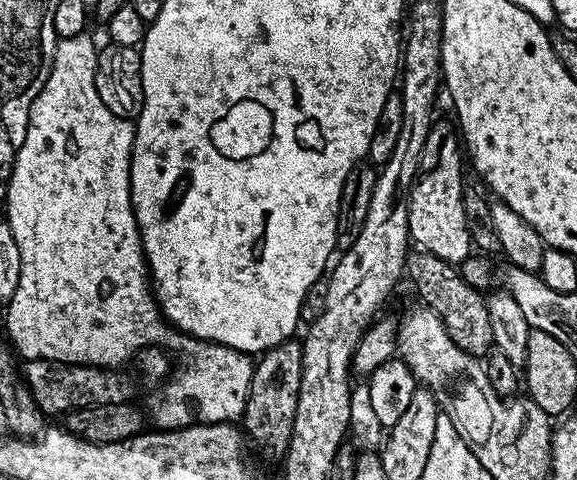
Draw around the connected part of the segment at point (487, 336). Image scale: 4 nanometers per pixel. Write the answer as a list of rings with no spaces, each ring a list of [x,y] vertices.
[[[412,250],[408,253],[405,273],[407,279],[412,280],[417,294],[422,298],[421,303],[440,317],[447,328],[447,333],[450,334],[450,338],[462,350],[466,350],[472,356],[482,358],[493,349],[493,330],[490,325],[488,303],[485,295],[479,289],[466,283],[455,265],[448,264],[444,259],[440,259],[436,255],[430,255],[429,252]]]

